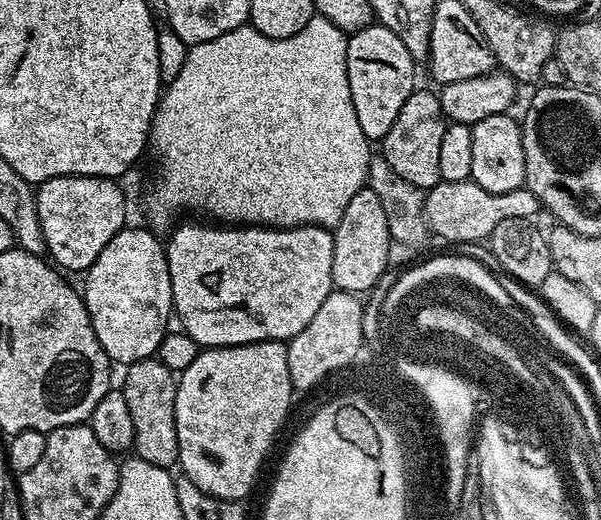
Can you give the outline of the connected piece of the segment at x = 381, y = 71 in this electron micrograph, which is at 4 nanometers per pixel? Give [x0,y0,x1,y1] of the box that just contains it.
[346,24,416,140]

